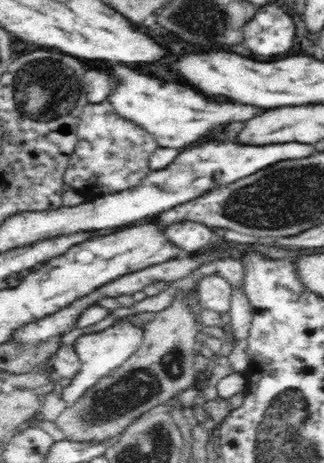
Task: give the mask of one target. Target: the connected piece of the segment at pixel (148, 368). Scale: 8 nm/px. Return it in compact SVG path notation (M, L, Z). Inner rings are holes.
M197 285L194 290L181 291L171 304L158 311L144 326L143 341L122 366L110 376L100 378L84 396L67 408L55 420L64 433L65 439L72 442L102 442L117 437L134 421L153 408L164 405L170 398L188 391L201 381L194 370L194 357L197 355L196 334L200 331L200 312Z

